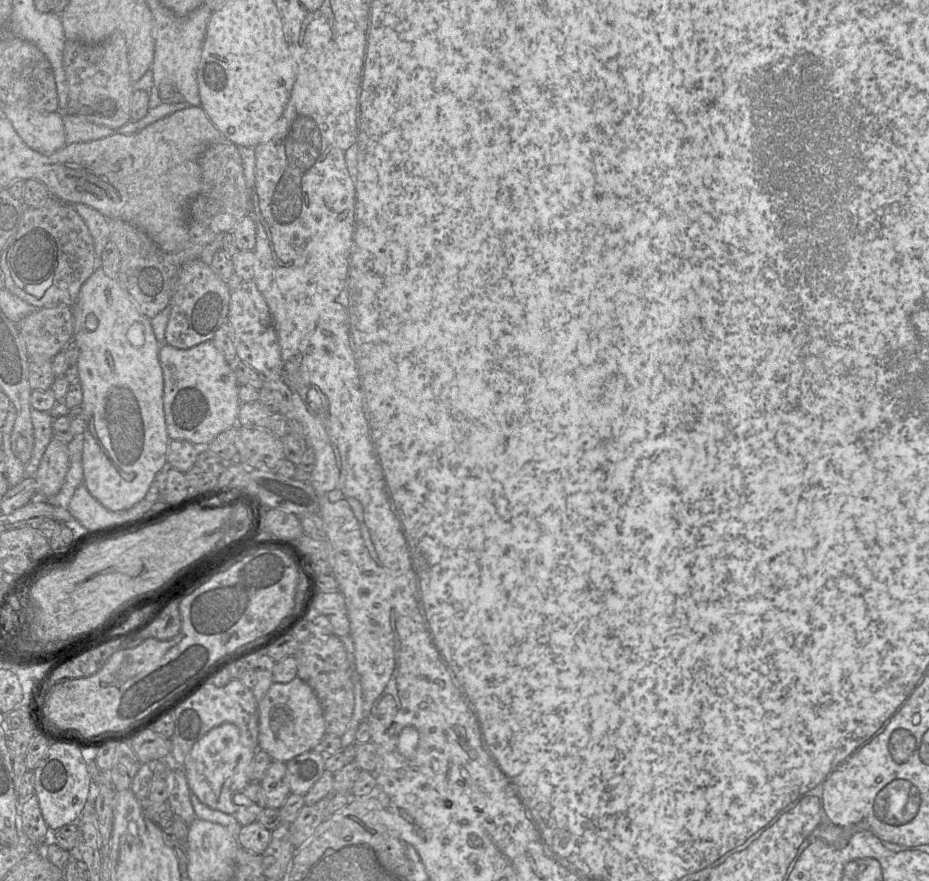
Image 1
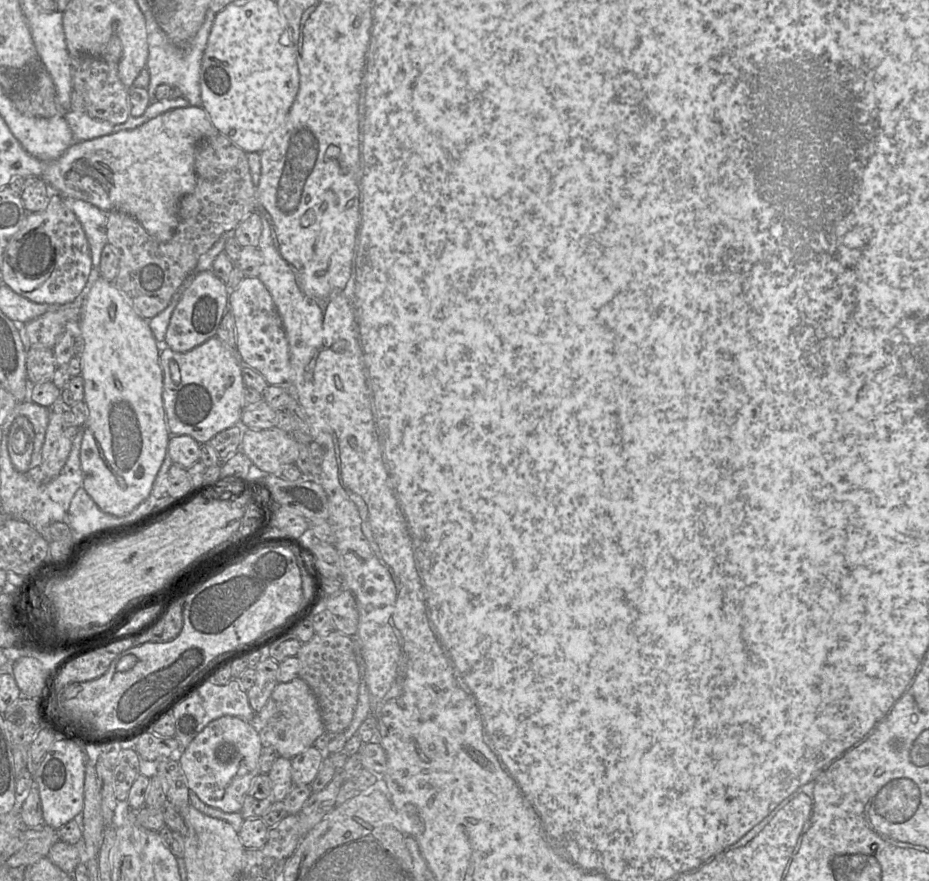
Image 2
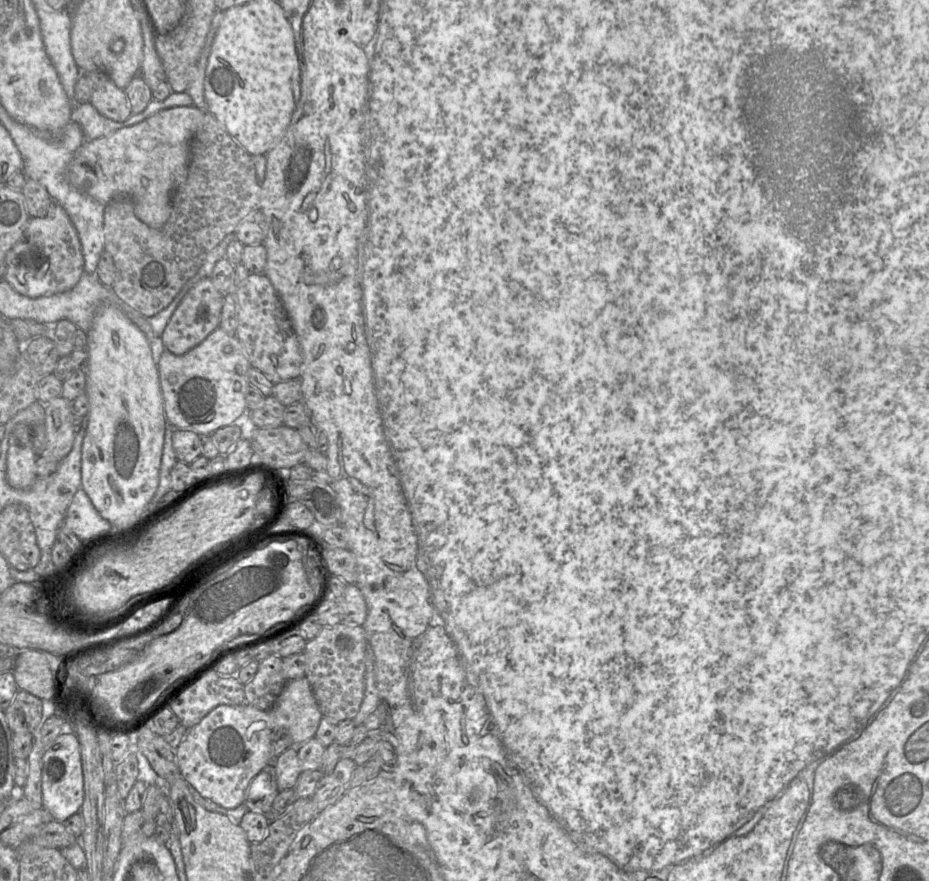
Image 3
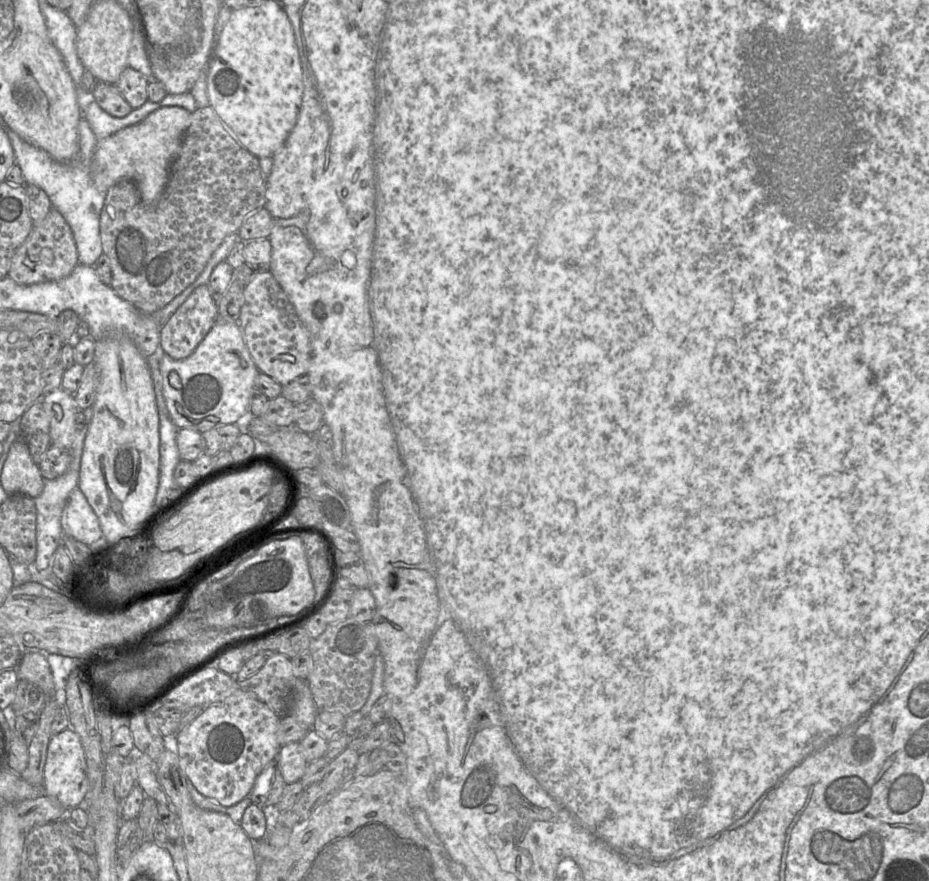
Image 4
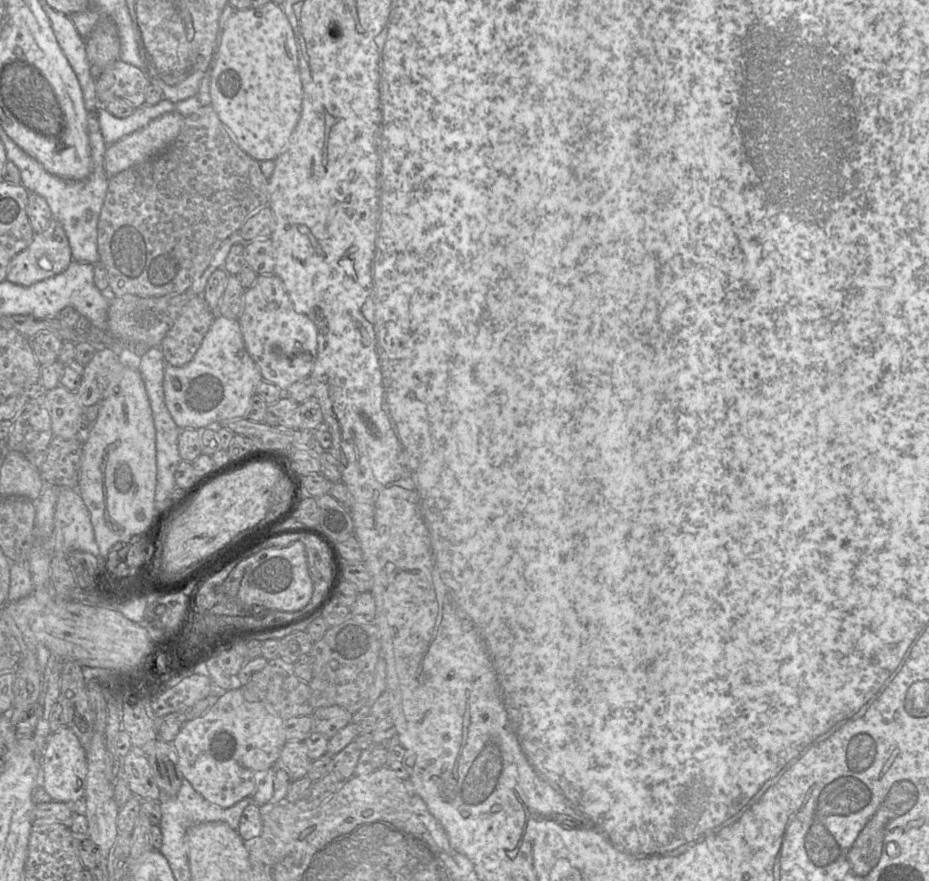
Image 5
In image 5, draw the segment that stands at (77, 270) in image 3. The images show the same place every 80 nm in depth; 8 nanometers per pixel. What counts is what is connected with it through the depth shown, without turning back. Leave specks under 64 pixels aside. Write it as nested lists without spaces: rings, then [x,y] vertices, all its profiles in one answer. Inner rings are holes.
[[[51,218],[45,230],[34,233],[30,244],[17,253],[8,265],[6,279],[14,284],[29,286],[63,272],[72,262],[71,248],[61,224]]]

